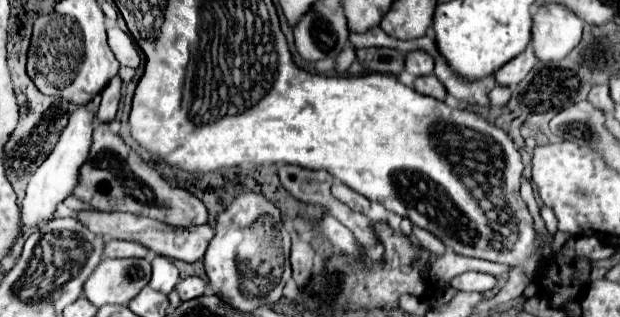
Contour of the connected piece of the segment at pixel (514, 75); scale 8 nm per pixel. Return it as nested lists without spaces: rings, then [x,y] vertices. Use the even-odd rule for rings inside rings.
[[[527,46],[527,50],[523,50],[517,58],[513,58],[511,62],[507,62],[503,68],[499,68],[495,72],[495,80],[499,86],[505,86],[505,88],[515,88],[525,76],[527,72],[535,66],[537,58],[531,50],[531,46]]]

